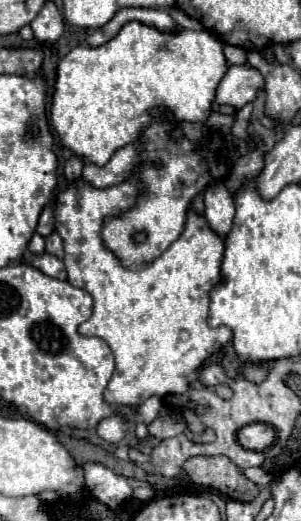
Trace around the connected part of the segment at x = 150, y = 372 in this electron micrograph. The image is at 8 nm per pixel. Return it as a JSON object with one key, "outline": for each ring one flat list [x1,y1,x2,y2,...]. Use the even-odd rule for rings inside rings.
{"outline":[[132,175,130,179,106,189,96,189,86,179,76,179,58,193,56,205,56,231,64,239,64,265,68,271,68,281,74,287,86,289,94,299,94,313,78,327,78,333,82,337,100,337,106,341,116,361,116,369,104,391,104,397,112,407,142,405,152,395,166,397,184,393,188,389,188,383,198,377,196,369,204,363,204,359,208,359,214,351,232,339,232,331,228,327,210,329,206,323,208,295,216,281,220,281,220,257,224,251,224,239,210,229,204,215,188,209,184,233,152,263,124,267,118,255,104,245,104,219,128,213,142,193,146,193,146,185,138,179,138,175]]}

